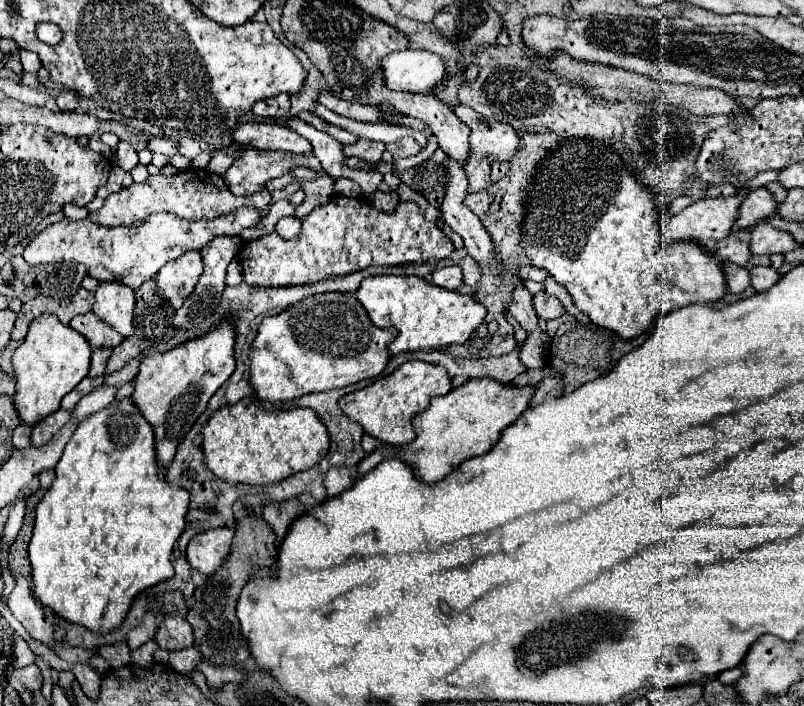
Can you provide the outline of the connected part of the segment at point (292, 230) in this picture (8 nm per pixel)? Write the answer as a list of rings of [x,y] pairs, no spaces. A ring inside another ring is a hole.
[[[293,216],[285,217],[277,223],[275,231],[283,237],[283,239],[293,239],[299,235],[302,228],[302,223],[300,220],[295,219]]]

